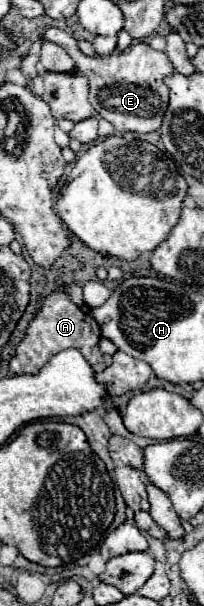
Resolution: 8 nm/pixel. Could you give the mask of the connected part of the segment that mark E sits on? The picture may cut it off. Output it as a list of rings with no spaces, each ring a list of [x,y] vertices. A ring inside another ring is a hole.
[[[49,28],[49,30],[45,30],[43,38],[37,40],[31,46],[29,56],[23,58],[21,70],[23,70],[25,78],[29,76],[29,70],[37,68],[39,50],[41,50],[41,44],[45,40],[61,46],[75,60],[77,70],[81,74],[85,74],[87,80],[89,80],[89,90],[91,90],[89,100],[91,100],[91,104],[95,106],[99,116],[113,122],[115,130],[119,130],[119,132],[125,132],[125,130],[155,132],[155,130],[161,128],[161,120],[163,120],[163,114],[167,110],[167,98],[169,98],[167,86],[163,84],[163,78],[167,74],[173,74],[171,60],[167,58],[165,52],[153,50],[147,42],[135,42],[125,52],[111,54],[111,56],[93,56],[93,58],[89,58],[89,56],[83,56],[79,52],[77,40],[71,34],[67,34],[59,28]]]

